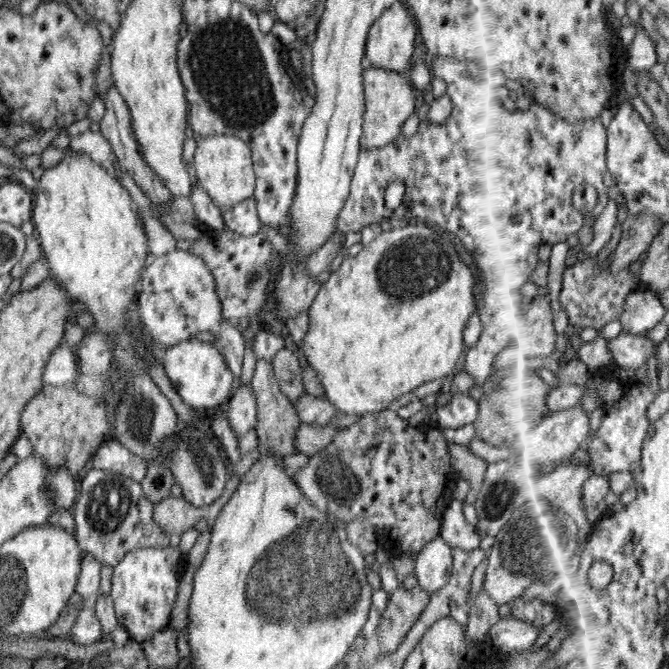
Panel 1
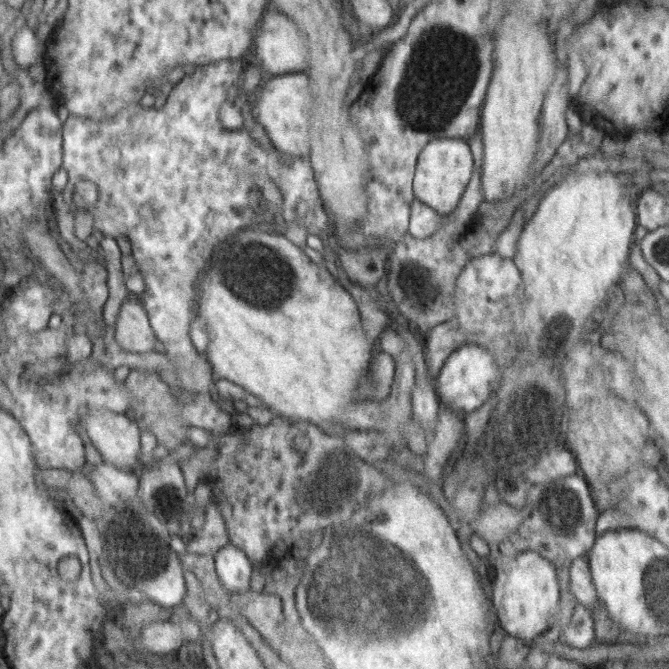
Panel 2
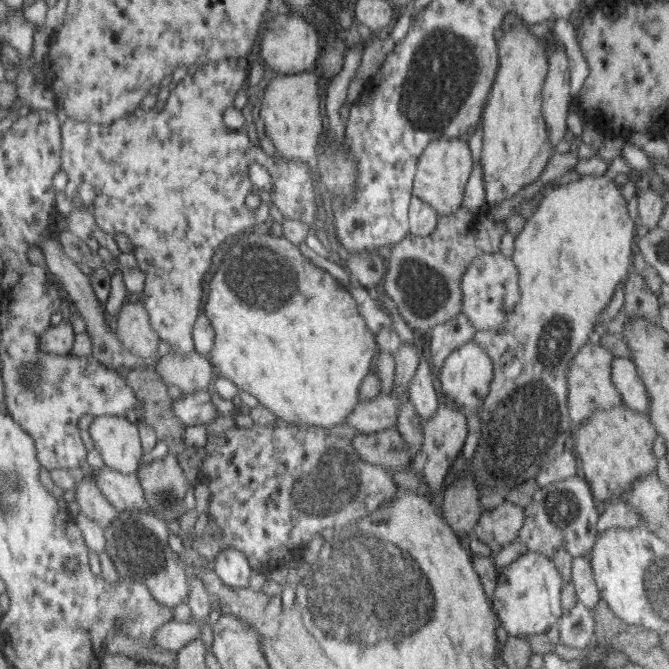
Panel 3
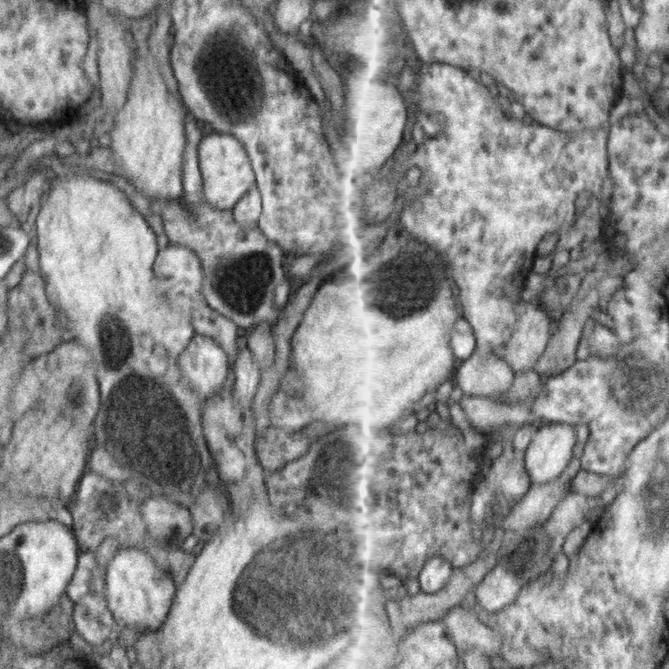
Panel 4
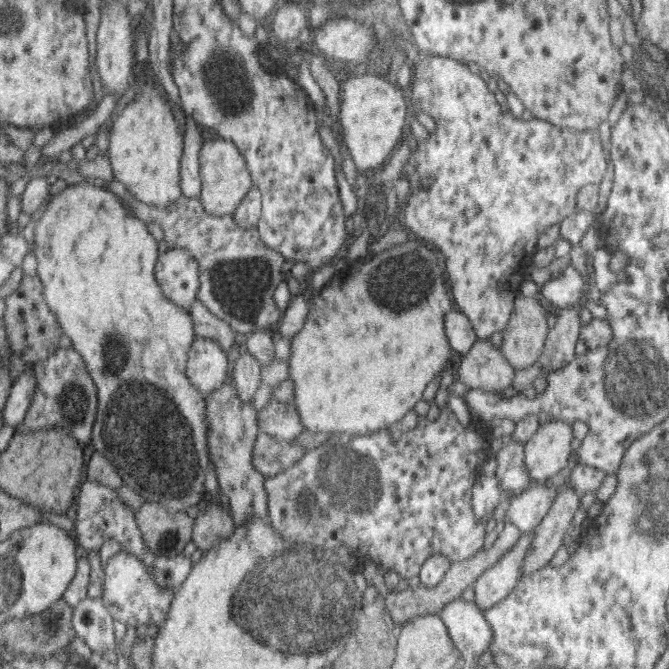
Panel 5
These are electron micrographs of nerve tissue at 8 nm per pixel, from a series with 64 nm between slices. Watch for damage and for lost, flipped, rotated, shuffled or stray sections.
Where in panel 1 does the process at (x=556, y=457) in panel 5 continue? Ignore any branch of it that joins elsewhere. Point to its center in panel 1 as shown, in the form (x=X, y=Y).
(x=559, y=434)

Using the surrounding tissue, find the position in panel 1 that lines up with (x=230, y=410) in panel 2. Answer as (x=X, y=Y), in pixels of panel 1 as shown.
(x=437, y=406)

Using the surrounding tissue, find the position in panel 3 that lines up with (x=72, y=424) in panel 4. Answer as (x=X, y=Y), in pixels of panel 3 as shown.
(x=596, y=430)

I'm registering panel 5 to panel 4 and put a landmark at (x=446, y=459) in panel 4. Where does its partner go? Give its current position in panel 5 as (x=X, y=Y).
(x=446, y=453)

